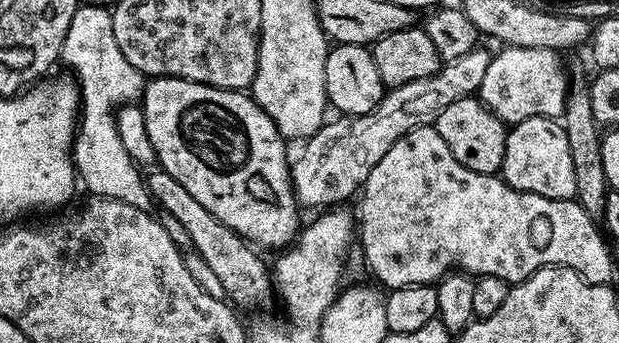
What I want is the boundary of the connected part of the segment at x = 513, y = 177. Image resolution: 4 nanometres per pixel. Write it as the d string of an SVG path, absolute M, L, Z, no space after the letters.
M533 116L514 123L507 132L501 177L513 188L530 194L540 194L546 198L574 199L576 192L573 156L569 156L569 136L565 136L562 121Z

